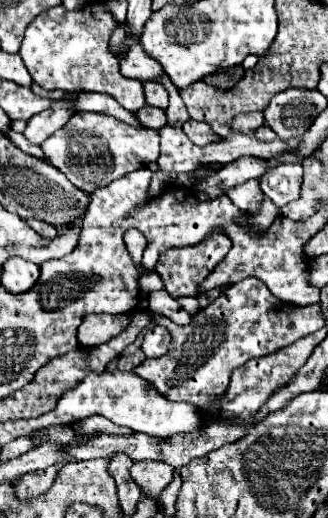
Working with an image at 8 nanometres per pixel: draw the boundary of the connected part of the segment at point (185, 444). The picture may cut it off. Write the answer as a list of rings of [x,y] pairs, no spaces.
[[[207,422],[205,426],[201,426],[201,430],[195,430],[193,434],[175,434],[175,436],[167,436],[167,438],[155,438],[149,434],[141,434],[141,432],[133,432],[129,436],[97,436],[93,440],[89,440],[87,444],[79,444],[79,446],[71,446],[67,452],[71,456],[75,456],[75,460],[91,460],[91,458],[111,458],[117,452],[127,454],[133,462],[141,462],[141,460],[157,460],[157,462],[165,462],[169,466],[173,466],[175,470],[179,470],[181,466],[185,466],[187,462],[191,462],[193,458],[201,458],[211,450],[217,450],[225,444],[237,442],[239,438],[243,438],[249,430],[245,430],[245,426],[225,426],[219,422]]]

